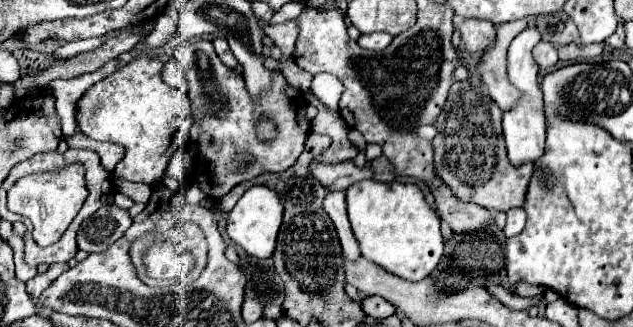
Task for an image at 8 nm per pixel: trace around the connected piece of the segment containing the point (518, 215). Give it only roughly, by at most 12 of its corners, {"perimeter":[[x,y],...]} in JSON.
{"perimeter":[[523,209],[507,211],[507,237],[519,235],[527,223]]}

